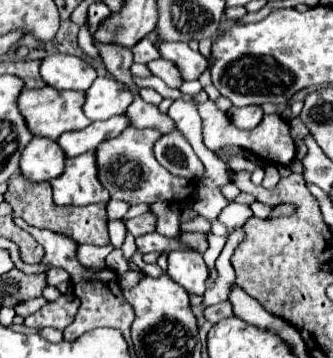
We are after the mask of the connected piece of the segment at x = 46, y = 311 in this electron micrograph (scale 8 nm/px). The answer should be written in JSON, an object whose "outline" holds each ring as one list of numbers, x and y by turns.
{"outline":[[63,294,59,296,55,302,47,302,41,310,37,310,35,314,25,318,25,326,27,328,57,328,63,330,65,326,69,326,77,314,79,308,79,298,75,298,75,294]]}

